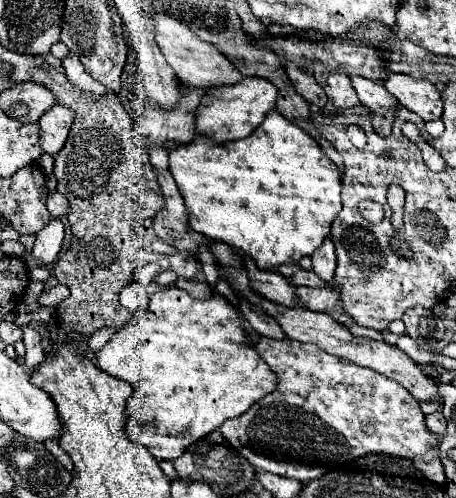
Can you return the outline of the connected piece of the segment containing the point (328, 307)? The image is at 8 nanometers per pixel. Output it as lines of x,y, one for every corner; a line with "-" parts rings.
297,287
295,289
295,297
299,301
299,305
303,305
305,309
311,309
315,313
327,313
331,315
337,323
345,325
355,337
367,337
373,341
385,341
385,337
379,331
371,331
371,329
359,329
351,317
347,317
343,313
341,301
339,301
339,291
331,289
331,287
323,287
323,289
311,289
311,287

